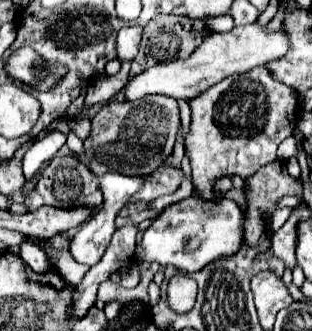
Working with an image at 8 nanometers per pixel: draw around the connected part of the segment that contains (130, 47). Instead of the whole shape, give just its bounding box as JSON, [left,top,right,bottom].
[117,25,141,61]

